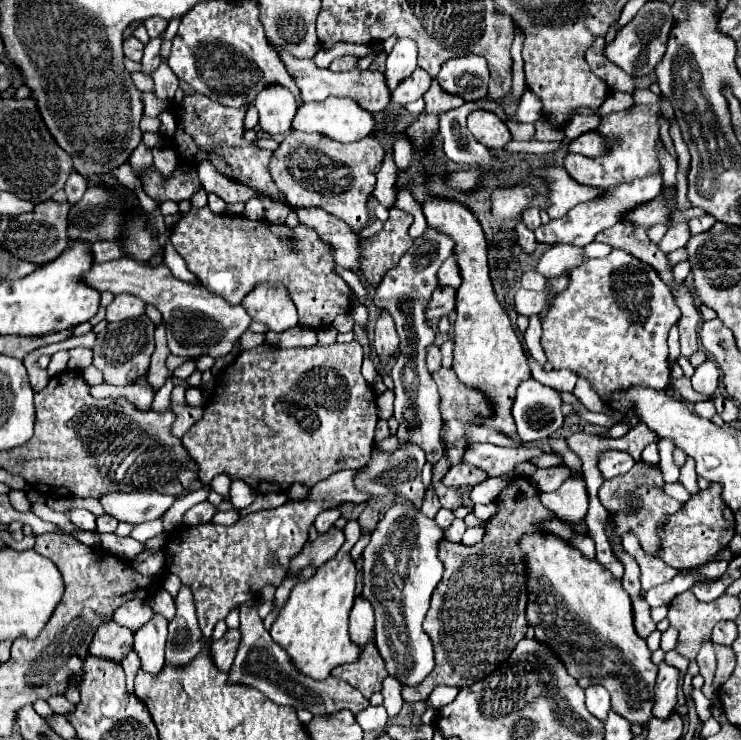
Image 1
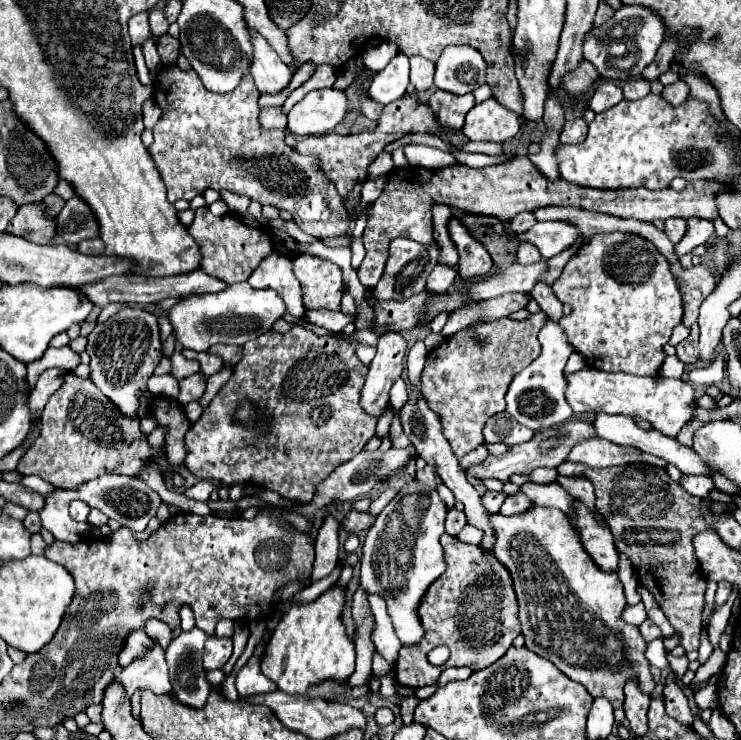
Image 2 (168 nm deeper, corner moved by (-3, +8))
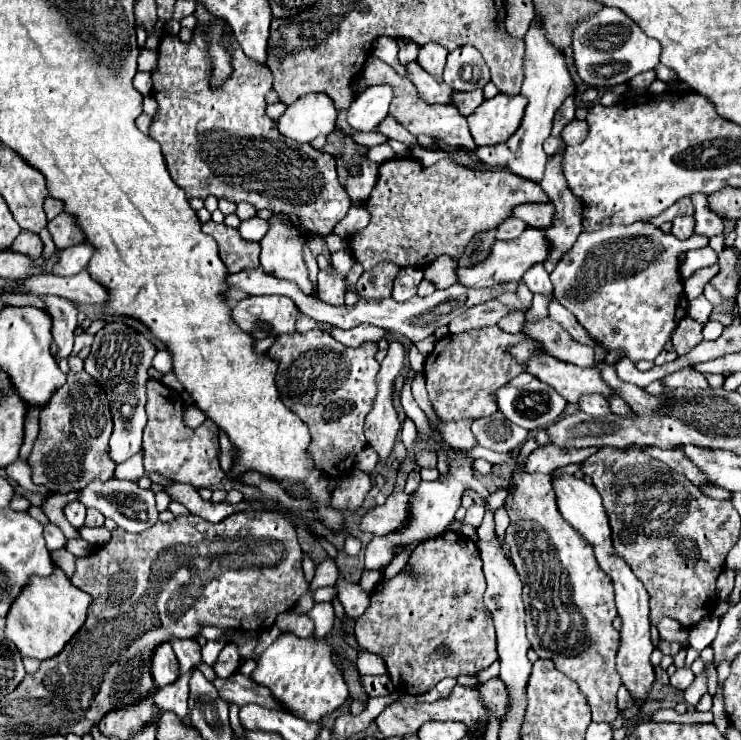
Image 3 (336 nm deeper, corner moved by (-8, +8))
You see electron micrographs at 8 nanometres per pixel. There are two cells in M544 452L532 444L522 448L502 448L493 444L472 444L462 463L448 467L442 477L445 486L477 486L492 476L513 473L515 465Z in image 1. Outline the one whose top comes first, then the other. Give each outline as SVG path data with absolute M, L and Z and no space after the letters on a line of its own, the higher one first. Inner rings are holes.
M472 444L464 455L468 464L485 469L492 476L513 473L515 465L531 458L542 456L544 452L532 444L522 448L502 448L493 444Z
M462 462L456 466L448 467L445 475L442 477L442 484L445 486L477 486L491 476L485 469L476 465Z

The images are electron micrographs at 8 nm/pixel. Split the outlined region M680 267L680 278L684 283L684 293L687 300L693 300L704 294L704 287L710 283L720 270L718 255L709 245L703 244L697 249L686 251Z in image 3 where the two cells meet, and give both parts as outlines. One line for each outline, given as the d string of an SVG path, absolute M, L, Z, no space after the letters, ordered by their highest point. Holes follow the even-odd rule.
M703 244L702 247L697 249L686 251L684 258L685 257L687 257L685 264L683 264L683 260L681 264L679 264L680 278L683 282L684 280L689 279L696 270L711 266L712 264L715 264L715 262L718 262L718 255L706 244Z
M718 262L711 266L700 268L692 274L689 279L684 280L684 293L687 300L693 300L697 296L704 294L704 287L710 283L712 277L715 277L719 272Z

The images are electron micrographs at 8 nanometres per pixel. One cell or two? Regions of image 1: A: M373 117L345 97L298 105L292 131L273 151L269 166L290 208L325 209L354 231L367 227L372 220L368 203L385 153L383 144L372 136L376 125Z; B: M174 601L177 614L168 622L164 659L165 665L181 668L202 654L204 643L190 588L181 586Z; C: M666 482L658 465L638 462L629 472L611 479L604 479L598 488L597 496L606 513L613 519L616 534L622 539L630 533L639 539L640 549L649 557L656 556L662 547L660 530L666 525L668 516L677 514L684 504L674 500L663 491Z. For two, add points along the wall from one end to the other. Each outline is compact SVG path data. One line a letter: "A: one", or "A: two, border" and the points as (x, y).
A: two, border (292, 131), (320, 133), (344, 143), (371, 136)
B: one
C: one

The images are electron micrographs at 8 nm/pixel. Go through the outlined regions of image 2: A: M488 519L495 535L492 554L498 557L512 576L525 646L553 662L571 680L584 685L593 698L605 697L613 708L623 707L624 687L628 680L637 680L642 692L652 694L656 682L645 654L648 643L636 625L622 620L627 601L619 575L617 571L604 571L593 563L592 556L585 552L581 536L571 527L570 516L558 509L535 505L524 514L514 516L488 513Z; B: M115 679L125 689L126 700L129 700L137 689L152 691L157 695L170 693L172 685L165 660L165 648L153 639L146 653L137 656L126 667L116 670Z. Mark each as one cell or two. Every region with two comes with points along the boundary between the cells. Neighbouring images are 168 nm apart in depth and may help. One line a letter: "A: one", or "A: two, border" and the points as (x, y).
A: one
B: one

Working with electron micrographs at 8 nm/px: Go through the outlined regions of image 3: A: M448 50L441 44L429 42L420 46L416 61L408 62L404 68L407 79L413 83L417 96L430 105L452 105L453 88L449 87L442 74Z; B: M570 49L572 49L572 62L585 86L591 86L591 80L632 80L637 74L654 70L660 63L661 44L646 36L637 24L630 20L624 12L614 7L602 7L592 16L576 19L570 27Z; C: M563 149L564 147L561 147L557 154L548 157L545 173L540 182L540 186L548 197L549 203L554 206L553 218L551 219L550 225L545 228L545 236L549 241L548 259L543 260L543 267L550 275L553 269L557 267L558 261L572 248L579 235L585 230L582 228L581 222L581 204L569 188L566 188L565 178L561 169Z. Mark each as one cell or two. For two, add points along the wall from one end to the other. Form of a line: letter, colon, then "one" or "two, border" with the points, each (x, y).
A: two, border (416, 60), (423, 69), (441, 77)
B: one
C: one

